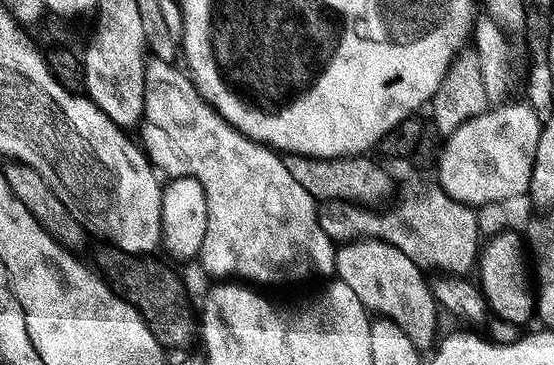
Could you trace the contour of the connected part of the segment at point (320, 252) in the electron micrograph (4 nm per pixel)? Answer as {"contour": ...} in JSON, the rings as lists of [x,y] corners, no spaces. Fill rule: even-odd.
{"contour":[[[148,58],[145,65],[145,105],[143,106],[143,117],[141,120],[141,147],[148,159],[164,176],[178,177],[180,175],[192,175],[197,181],[201,181],[201,189],[205,191],[205,205],[207,206],[207,220],[205,221],[205,241],[201,245],[197,256],[198,262],[203,262],[203,267],[214,278],[219,281],[246,281],[251,285],[259,283],[291,283],[294,279],[307,279],[310,275],[335,275],[335,253],[336,244],[321,229],[319,224],[319,203],[309,193],[305,193],[305,188],[289,174],[289,169],[285,169],[283,164],[284,156],[276,153],[270,147],[264,147],[261,143],[253,142],[249,137],[245,137],[235,127],[230,127],[225,120],[220,117],[212,107],[201,97],[201,93],[196,89],[195,83],[191,80],[190,74],[186,70],[178,71],[174,62],[167,62],[158,58]]]}

